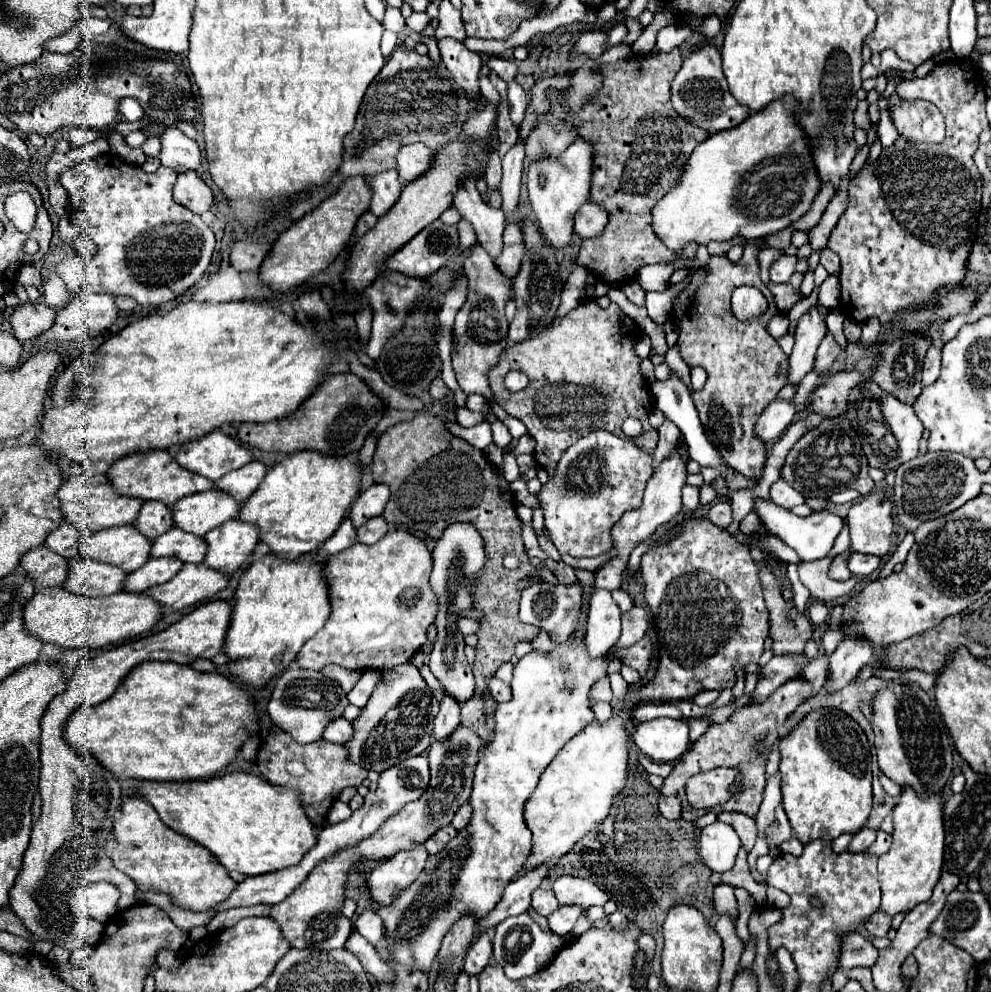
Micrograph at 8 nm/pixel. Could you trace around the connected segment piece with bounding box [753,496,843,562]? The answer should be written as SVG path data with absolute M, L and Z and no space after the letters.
M761 496L753 498L753 510L759 514L759 518L763 520L763 524L767 526L769 532L777 534L787 546L791 546L797 552L801 562L813 562L813 560L825 558L831 552L833 542L835 542L835 538L841 530L841 524L843 524L841 516L831 514L827 510L813 512L811 516L801 518L801 516L795 516L793 512L789 512L787 508L775 504L771 498L761 498Z

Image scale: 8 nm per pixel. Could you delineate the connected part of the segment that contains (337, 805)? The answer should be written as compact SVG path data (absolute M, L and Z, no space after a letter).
M333 802L333 806L329 808L329 814L327 814L327 820L331 822L331 824L335 824L335 822L341 822L341 820L347 820L349 816L351 816L351 808L349 808L349 804L345 804L345 802Z

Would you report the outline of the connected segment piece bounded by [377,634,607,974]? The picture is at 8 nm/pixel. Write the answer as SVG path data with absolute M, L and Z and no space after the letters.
M573 634L565 642L555 642L555 648L551 652L533 650L517 662L513 680L511 680L513 698L497 706L495 734L491 742L483 748L481 760L475 770L473 792L469 798L469 804L473 808L471 822L457 832L457 836L445 846L443 852L429 856L425 870L419 874L419 878L411 886L395 894L393 904L377 908L377 914L381 916L385 926L385 936L389 942L389 954L393 964L403 964L413 970L421 970L429 974L433 960L441 948L441 942L445 934L453 928L453 924L461 920L463 916L473 916L477 922L485 918L485 914L489 914L501 900L505 886L513 878L523 874L525 870L523 866L533 848L531 830L525 826L525 820L523 820L525 802L533 794L539 782L539 776L557 756L557 752L581 728L585 728L593 720L589 692L591 692L591 686L603 676L607 676L607 658L605 656L591 658L587 652L585 640L575 644Z

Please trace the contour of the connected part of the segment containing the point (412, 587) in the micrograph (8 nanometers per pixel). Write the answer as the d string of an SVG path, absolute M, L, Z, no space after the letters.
M391 530L383 540L375 544L357 542L351 548L329 556L325 576L329 578L329 596L333 610L327 624L301 646L295 662L301 668L311 670L321 670L327 664L339 664L349 670L387 670L397 664L409 662L411 656L427 642L427 628L433 624L437 612L437 598L429 588L429 574L433 568L431 558L433 556L427 544L407 530Z

